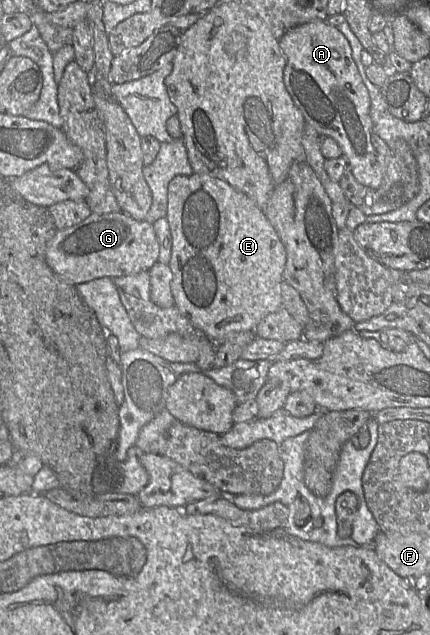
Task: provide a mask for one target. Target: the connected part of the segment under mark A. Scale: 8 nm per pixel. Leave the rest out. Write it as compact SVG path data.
M311 20L293 27L278 40L286 57L284 84L294 104L301 111L305 123L311 125L321 137L331 137L340 146L355 179L364 186L377 189L383 182L390 160L388 144L373 132L370 117L370 96L357 65L352 49L344 34L326 20Z

